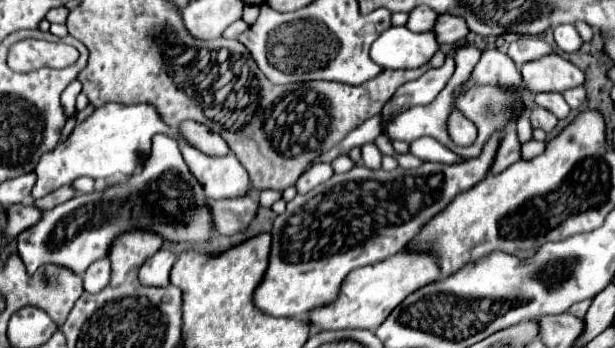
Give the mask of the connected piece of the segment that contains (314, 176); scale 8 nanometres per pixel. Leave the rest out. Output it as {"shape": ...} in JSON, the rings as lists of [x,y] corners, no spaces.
{"shape":[[[315,163],[315,165],[311,165],[305,173],[303,173],[303,177],[299,177],[299,181],[297,181],[297,193],[309,193],[311,189],[315,189],[317,185],[321,185],[321,183],[325,183],[329,177],[333,175],[333,167],[331,167],[331,163]]]}

